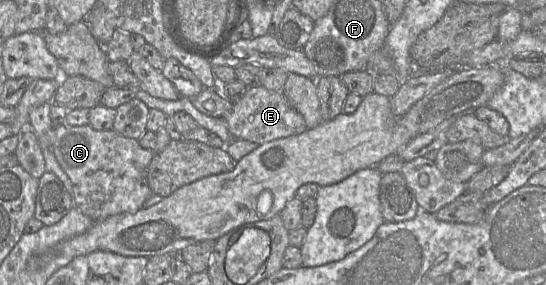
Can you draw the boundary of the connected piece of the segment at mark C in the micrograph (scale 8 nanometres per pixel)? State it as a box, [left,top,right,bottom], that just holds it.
[52,125,154,221]

